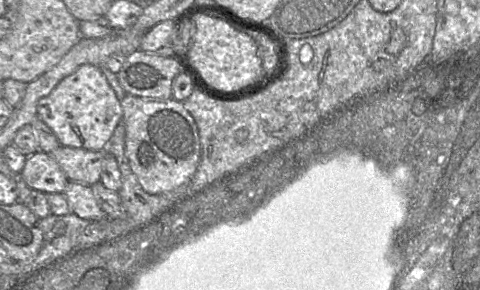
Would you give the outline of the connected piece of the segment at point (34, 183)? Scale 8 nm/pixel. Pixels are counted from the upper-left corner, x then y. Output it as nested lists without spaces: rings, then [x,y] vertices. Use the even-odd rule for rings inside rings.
[[[36,151],[28,156],[20,172],[30,189],[47,193],[62,193],[68,179],[51,154]]]

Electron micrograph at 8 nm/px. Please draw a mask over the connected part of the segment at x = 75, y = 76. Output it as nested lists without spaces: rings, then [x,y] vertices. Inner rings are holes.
[[[91,64],[80,66],[37,104],[37,116],[52,130],[60,145],[87,150],[106,149],[122,115],[121,101],[100,66]]]

